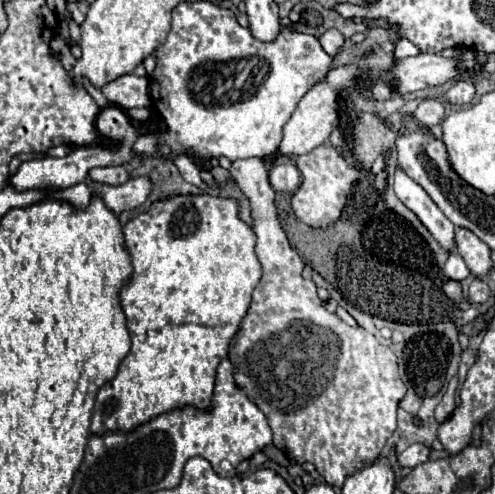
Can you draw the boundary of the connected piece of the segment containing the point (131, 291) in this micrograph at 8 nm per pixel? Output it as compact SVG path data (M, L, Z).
M202 194L202 196L178 196L178 198L164 200L164 202L156 202L156 204L152 204L152 208L148 212L138 214L134 220L130 220L124 226L124 238L126 238L126 248L128 248L130 260L132 260L132 276L120 290L120 306L126 314L126 328L128 328L130 338L132 338L132 348L130 348L130 354L120 364L118 374L112 380L112 386L110 386L110 382L104 384L96 396L92 426L90 426L90 432L96 436L104 436L106 432L118 432L118 430L130 432L130 430L138 428L140 424L146 424L146 422L154 420L156 416L172 412L176 408L186 408L186 406L194 406L196 410L212 408L216 368L218 368L220 360L228 356L230 340L238 332L240 322L248 312L248 306L252 300L252 290L256 288L256 284L260 280L260 262L256 258L256 252L254 252L254 240L256 240L254 232L250 230L248 224L244 224L238 218L238 206L234 200L228 200L228 198Z

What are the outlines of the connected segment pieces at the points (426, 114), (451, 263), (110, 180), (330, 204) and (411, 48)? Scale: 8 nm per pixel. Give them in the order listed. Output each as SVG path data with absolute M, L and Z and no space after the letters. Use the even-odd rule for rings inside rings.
M422 100L416 110L416 118L428 126L434 126L444 118L444 104L440 100Z
M450 254L450 256L448 256L444 274L446 274L446 278L458 280L458 282L462 282L462 280L468 276L468 268L466 268L464 260L460 258L460 254Z
M116 166L116 168L93 168L88 173L88 179L100 184L110 184L110 186L120 186L124 182L130 180L130 172L124 166Z
M320 146L310 154L298 156L296 164L302 172L302 184L292 196L292 210L296 218L314 228L324 228L336 222L340 218L342 208L346 206L346 198L352 190L352 184L360 176L358 168L350 164L334 146Z
M400 40L394 46L394 58L408 58L408 56L416 56L420 52L420 48L416 48L416 44L412 44L410 40Z

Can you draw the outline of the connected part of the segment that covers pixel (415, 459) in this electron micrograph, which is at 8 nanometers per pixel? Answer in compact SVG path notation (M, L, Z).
M412 444L412 446L408 446L408 448L398 456L398 466L400 466L400 468L416 468L418 464L422 464L422 462L428 460L428 454L430 454L430 448L428 448L428 446Z

